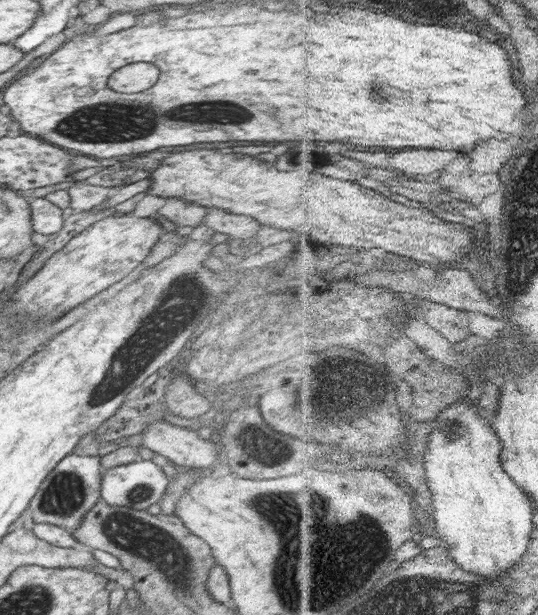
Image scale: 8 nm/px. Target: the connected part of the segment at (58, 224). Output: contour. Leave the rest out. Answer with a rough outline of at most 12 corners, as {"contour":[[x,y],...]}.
{"contour":[[37,197],[30,204],[33,231],[53,235],[63,228],[64,210]]}

